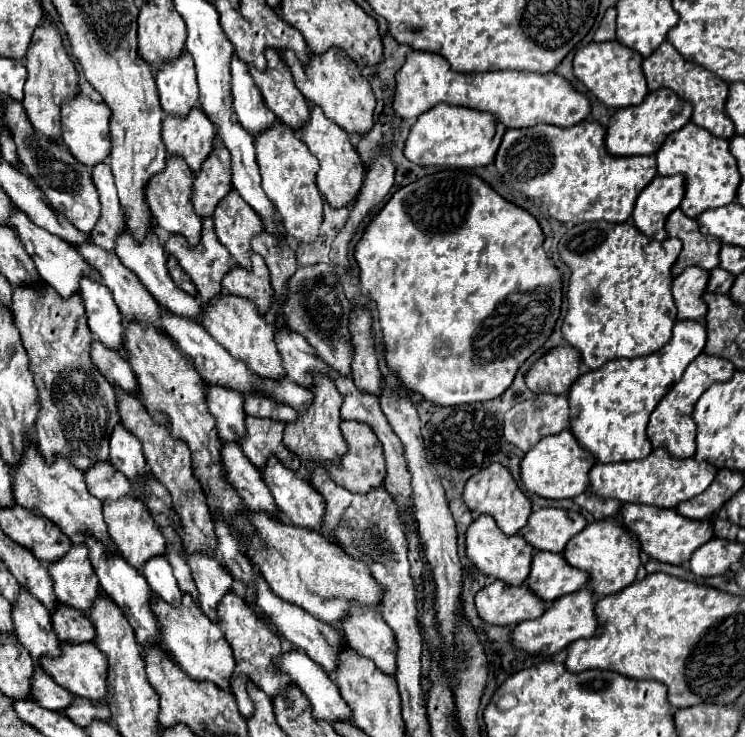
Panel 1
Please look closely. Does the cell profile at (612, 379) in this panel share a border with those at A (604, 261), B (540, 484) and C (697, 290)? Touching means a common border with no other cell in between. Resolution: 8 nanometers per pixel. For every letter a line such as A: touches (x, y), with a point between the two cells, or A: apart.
A: touches (639, 356)
B: touches (582, 446)
C: touches (690, 319)

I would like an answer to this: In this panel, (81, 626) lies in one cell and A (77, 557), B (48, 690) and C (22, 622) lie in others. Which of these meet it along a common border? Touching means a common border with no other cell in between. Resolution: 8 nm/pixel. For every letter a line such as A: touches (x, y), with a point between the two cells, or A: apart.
A: touches (74, 608)
B: apart
C: touches (53, 629)

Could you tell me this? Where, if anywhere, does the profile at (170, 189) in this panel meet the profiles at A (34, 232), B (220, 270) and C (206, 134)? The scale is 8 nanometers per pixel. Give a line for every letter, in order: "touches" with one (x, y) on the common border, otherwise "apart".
A: apart
B: touches (185, 238)
C: touches (184, 161)

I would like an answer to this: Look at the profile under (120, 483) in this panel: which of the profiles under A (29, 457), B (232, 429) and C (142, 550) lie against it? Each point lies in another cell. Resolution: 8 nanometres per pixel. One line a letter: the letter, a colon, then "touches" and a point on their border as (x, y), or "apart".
A: touches (89, 491)
B: apart
C: touches (117, 499)

